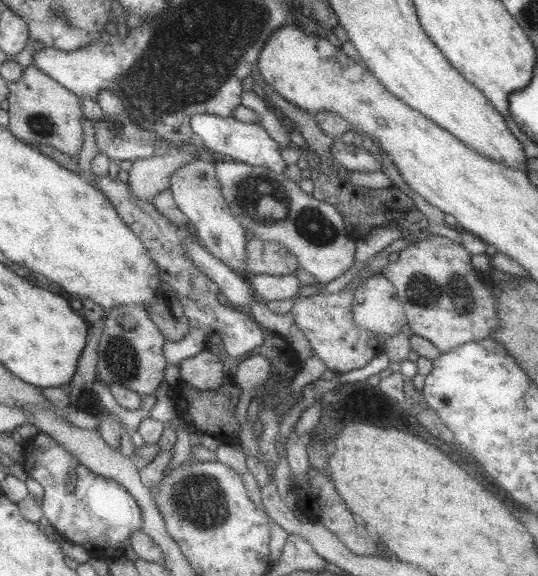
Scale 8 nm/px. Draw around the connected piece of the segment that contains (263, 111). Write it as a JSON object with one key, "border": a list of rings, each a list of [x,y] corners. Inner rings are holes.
{"border":[[[251,90],[242,92],[239,104],[254,110],[260,116],[260,125],[265,129],[267,135],[278,144],[279,149],[281,148],[285,152],[287,144],[292,142],[288,139],[288,132],[283,127],[278,113]]]}

